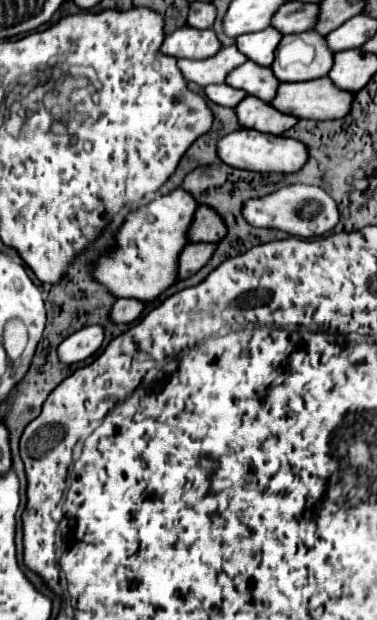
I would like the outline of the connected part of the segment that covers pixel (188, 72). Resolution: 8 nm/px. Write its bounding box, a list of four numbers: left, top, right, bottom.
[178,45,248,87]

